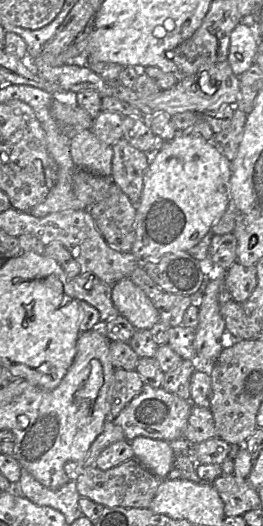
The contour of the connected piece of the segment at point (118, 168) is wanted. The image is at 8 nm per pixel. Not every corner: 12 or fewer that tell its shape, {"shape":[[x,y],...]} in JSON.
{"shape":[[120,139],[110,178],[136,205],[148,168],[146,153]]}

